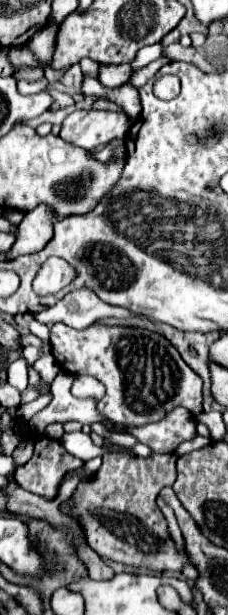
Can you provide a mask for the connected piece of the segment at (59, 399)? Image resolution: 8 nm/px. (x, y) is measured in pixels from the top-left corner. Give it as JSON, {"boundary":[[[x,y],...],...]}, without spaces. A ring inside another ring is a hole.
{"boundary":[[[61,373],[53,383],[51,383],[51,403],[41,409],[29,420],[29,427],[35,435],[43,435],[45,427],[53,421],[65,423],[65,421],[79,421],[79,423],[95,423],[101,421],[101,415],[95,411],[93,399],[77,399],[71,395],[71,383],[73,375]]]}

